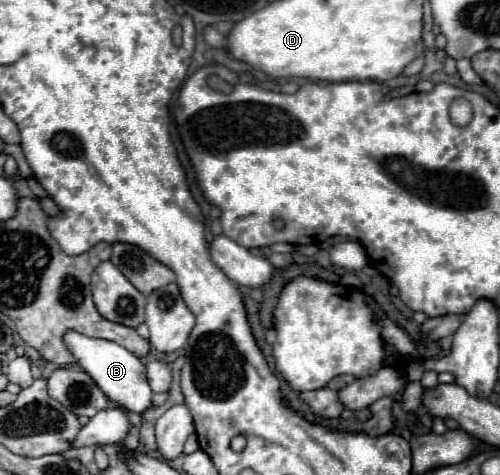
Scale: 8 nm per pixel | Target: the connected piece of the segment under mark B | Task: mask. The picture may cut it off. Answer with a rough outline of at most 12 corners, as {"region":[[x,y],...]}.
{"region":[[66,331],[62,341],[120,409],[144,413],[144,363],[118,343]]}

